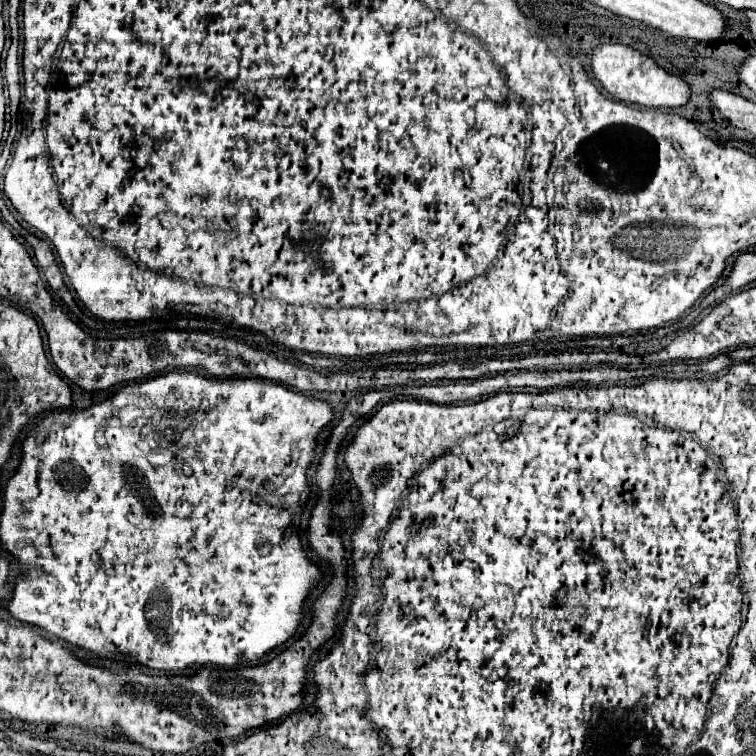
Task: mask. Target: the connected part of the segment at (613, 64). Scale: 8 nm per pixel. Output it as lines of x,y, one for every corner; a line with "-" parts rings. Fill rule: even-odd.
600,44
590,54
594,76
600,84
618,100
640,104
646,108
676,108
688,102
690,90
684,80
668,74
654,60
640,54
638,50
622,44

